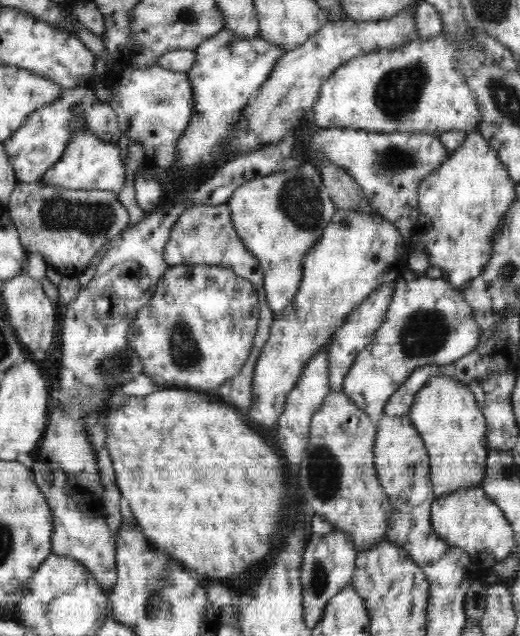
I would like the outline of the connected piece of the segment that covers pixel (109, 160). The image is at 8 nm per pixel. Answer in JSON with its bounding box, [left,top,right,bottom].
[40,104,126,193]

